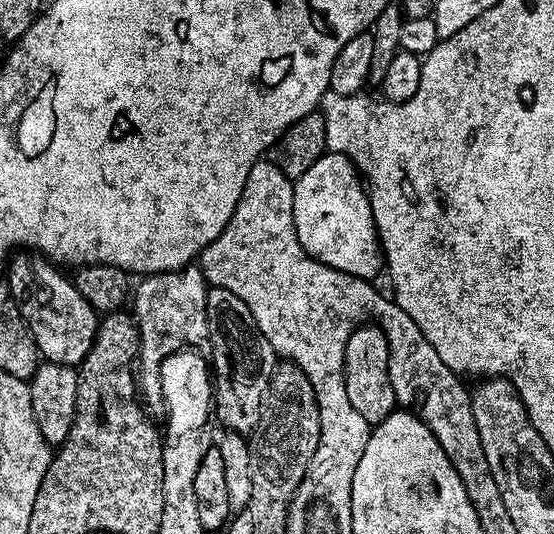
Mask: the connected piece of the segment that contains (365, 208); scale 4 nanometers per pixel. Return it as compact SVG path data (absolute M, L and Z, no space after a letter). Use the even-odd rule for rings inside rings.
M309 173L298 177L292 184L292 192L294 193L294 229L298 233L298 241L302 245L302 249L311 259L316 259L320 263L326 264L328 267L338 269L347 275L353 275L359 279L369 281L375 280L375 275L382 271L382 244L376 234L376 217L372 214L372 205L370 202L369 192L366 190L366 183L361 179L328 179L322 173Z

